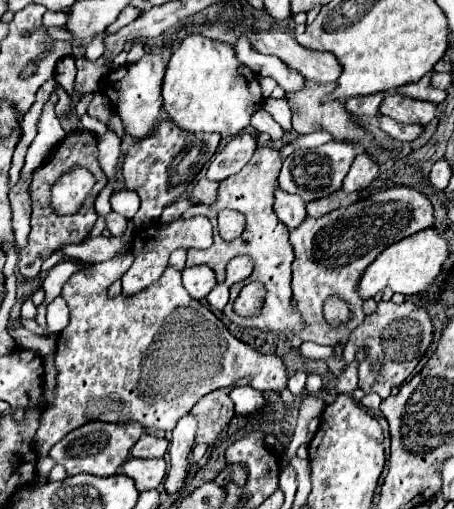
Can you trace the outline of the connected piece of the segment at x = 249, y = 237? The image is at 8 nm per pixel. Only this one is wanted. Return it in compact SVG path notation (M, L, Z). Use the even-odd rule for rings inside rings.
M259 146L253 154L253 158L243 166L241 172L229 176L227 180L221 182L221 188L219 188L219 198L215 202L215 206L191 206L183 216L197 216L197 214L203 214L211 220L213 226L217 226L217 212L223 210L223 208L229 208L229 210L237 210L237 212L243 212L247 216L247 228L245 232L233 240L233 242L225 242L221 240L219 232L215 230L215 244L207 250L189 250L187 252L187 266L197 266L197 264L205 264L209 266L213 272L215 272L215 278L217 282L225 282L225 266L231 258L239 256L239 254L247 254L255 260L255 270L253 274L241 282L241 284L233 284L229 288L231 292L231 298L227 302L227 306L223 308L223 314L243 326L243 328L261 328L265 332L277 332L281 336L285 336L285 330L301 330L303 324L301 324L301 316L297 314L297 310L293 308L293 302L291 302L291 262L293 262L293 248L289 244L289 230L285 224L281 224L273 212L273 188L279 188L277 184L277 176L279 176L279 170L281 170L281 156L279 156L279 150L275 148L267 148L267 146ZM249 282L261 282L267 286L267 298L263 302L263 308L259 312L259 316L253 316L253 318L243 318L239 314L235 314L233 310L233 302L235 298L239 296L241 288Z

